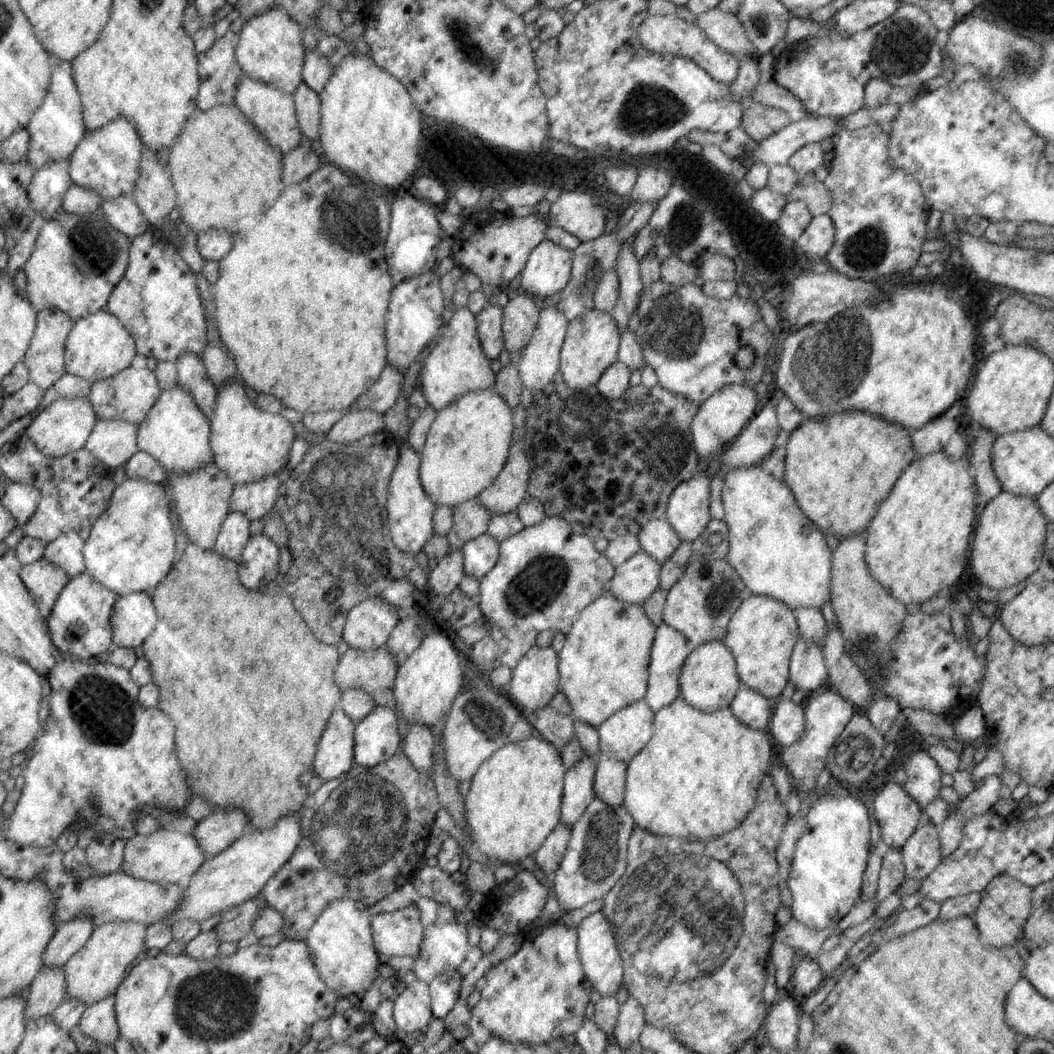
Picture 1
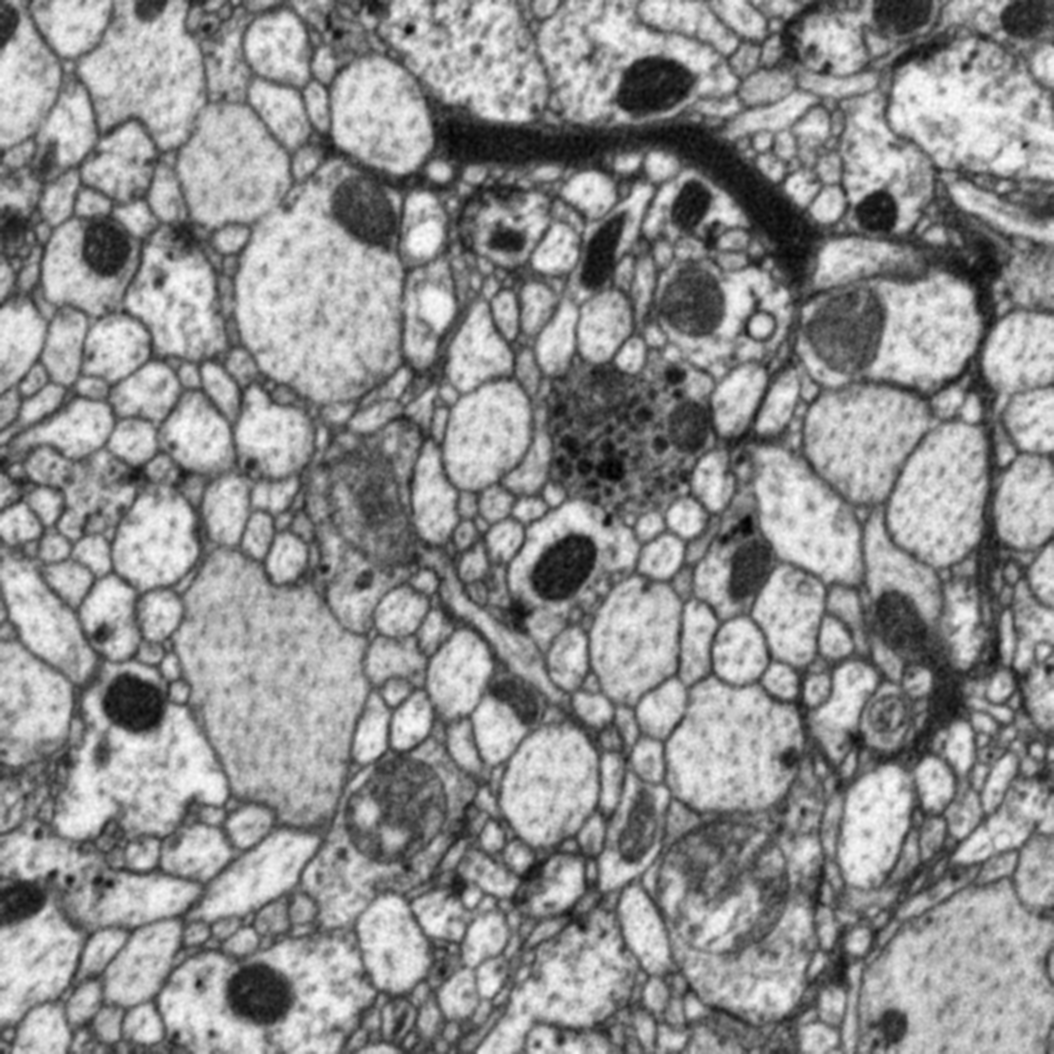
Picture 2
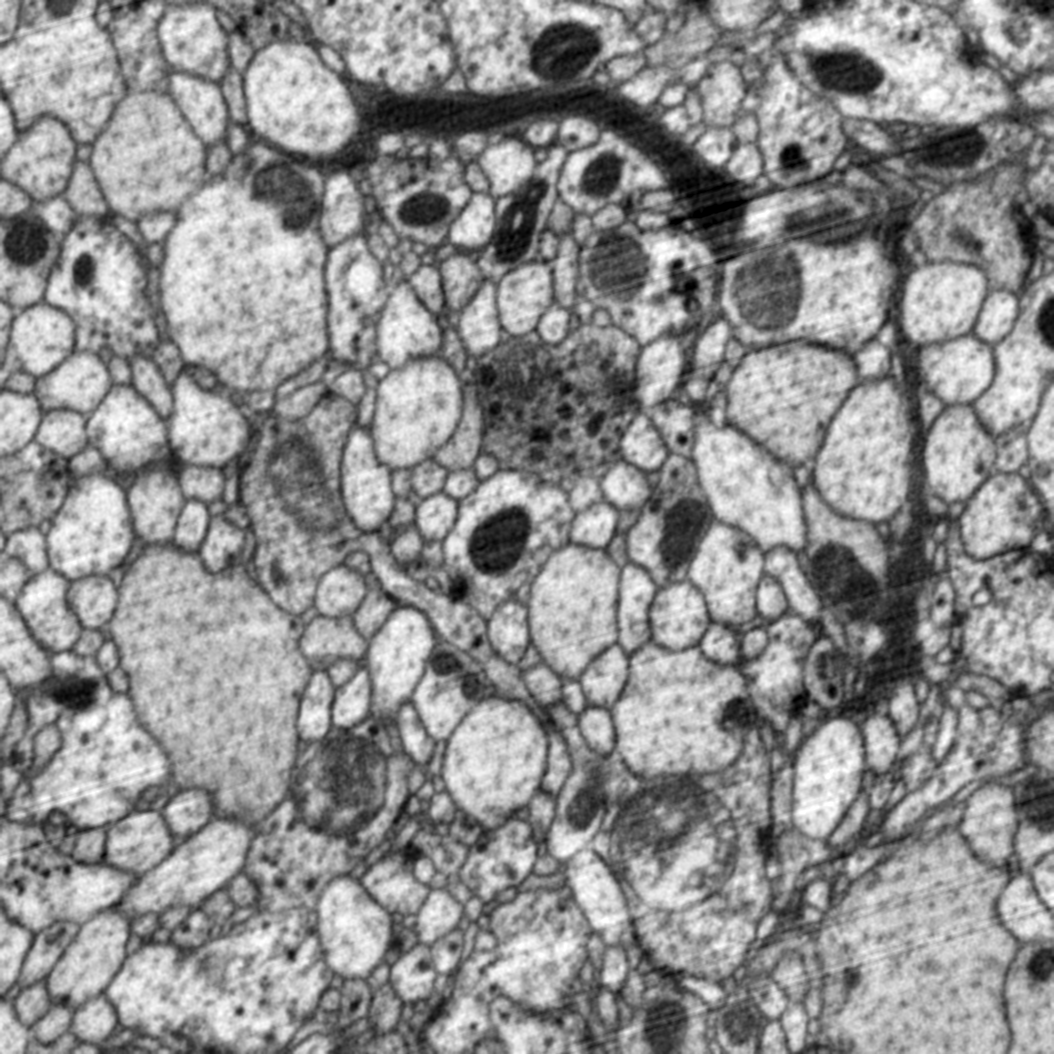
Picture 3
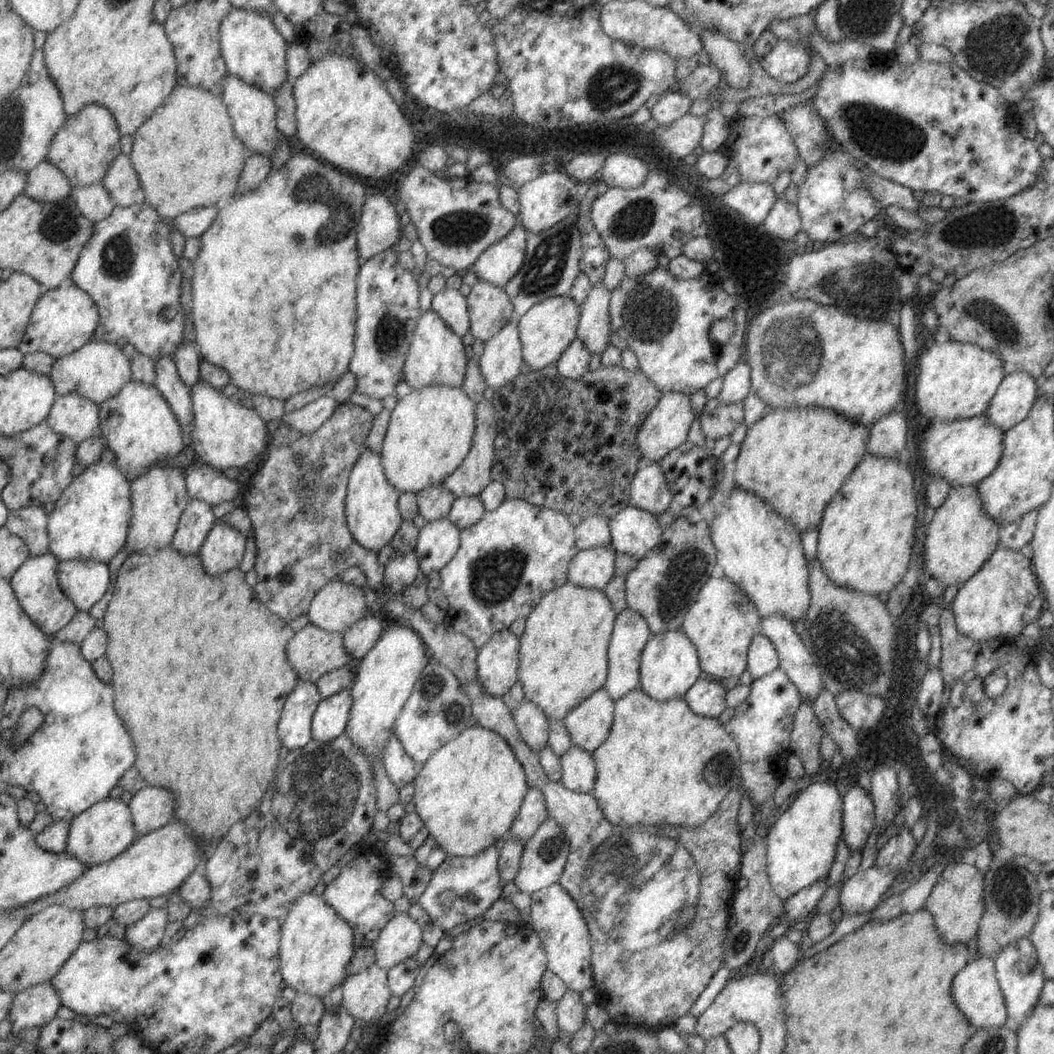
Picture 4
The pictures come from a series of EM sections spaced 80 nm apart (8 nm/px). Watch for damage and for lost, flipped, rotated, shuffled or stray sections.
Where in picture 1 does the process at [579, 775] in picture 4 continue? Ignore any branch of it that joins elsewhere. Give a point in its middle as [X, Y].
[609, 778]

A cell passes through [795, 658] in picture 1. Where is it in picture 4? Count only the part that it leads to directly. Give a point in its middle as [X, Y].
[762, 660]

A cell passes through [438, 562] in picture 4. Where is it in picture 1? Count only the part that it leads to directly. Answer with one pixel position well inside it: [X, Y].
[480, 554]

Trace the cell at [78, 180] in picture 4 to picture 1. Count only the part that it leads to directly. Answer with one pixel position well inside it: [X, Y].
[107, 161]

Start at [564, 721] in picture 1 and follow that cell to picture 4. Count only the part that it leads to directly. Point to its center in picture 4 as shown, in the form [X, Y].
[533, 726]

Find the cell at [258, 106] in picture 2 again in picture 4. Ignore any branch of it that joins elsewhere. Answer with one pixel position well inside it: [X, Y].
[252, 111]

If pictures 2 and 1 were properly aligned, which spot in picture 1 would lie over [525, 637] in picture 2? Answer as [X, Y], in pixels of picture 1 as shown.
[497, 658]

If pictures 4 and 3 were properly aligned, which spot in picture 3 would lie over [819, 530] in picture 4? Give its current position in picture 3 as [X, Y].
[816, 469]

